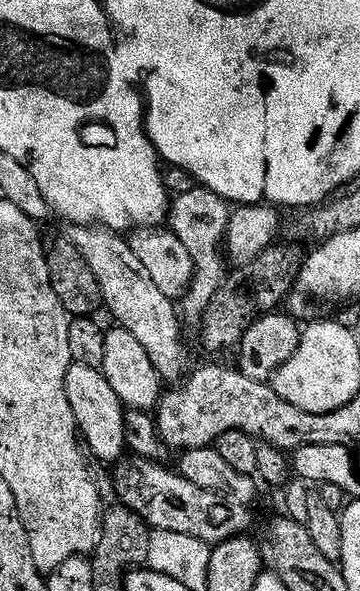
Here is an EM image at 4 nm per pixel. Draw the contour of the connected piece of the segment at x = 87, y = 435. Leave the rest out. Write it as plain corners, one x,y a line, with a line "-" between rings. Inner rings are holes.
75,363
67,373
65,390
67,397
71,399
71,409
75,411
77,427
88,452
90,454
93,452
101,460
101,463
109,463
105,461
120,462
127,453
125,441
126,407
119,399
119,395
115,395
115,387
111,387
111,383
107,383
105,374
100,369
83,367

